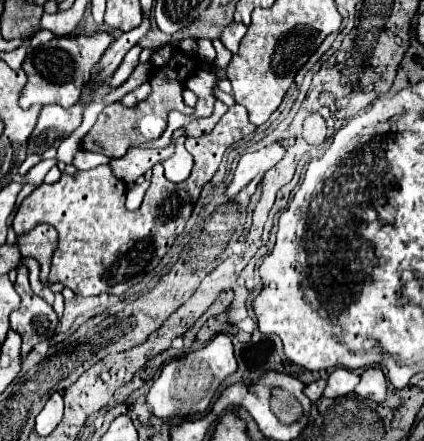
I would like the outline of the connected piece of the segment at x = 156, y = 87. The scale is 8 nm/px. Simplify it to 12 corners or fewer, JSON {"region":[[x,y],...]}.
{"region":[[155,68],[137,106],[109,104],[83,138],[87,152],[121,158],[157,140],[185,106],[177,68]]}

